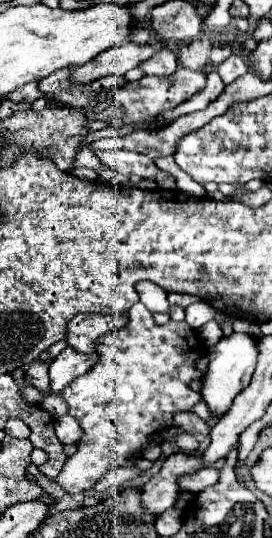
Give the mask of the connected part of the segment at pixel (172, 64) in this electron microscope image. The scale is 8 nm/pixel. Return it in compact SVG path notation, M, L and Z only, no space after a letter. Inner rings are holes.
M164 44L164 48L160 50L160 54L154 54L148 62L142 62L140 68L144 70L144 74L154 74L154 76L172 76L178 68L176 64L176 56L170 50L168 44Z

